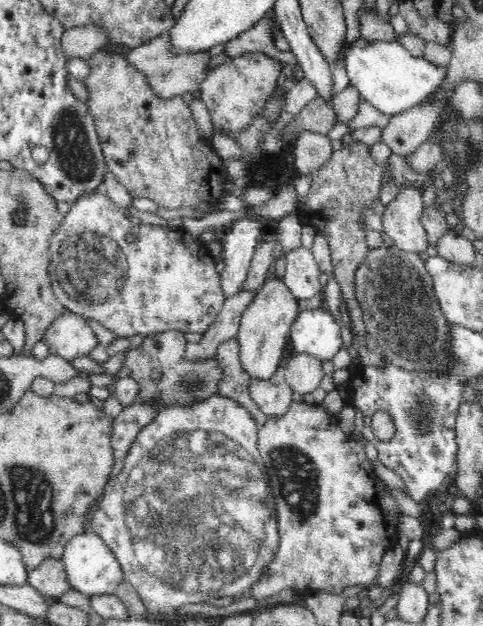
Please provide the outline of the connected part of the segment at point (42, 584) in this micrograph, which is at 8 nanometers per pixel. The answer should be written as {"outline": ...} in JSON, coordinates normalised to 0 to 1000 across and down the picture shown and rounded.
{"outline":[[[101,891],[77,907],[60,911],[56,933],[87,950],[116,957],[128,954],[145,939],[124,891]]]}

